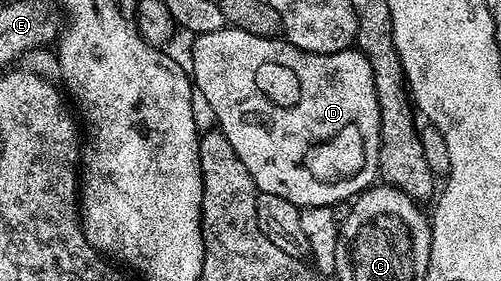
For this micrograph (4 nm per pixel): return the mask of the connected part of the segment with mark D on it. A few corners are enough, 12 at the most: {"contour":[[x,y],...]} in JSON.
{"contour":[[225,27],[194,85],[257,190],[352,201],[377,180],[360,50]]}

